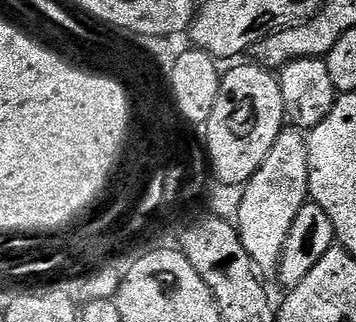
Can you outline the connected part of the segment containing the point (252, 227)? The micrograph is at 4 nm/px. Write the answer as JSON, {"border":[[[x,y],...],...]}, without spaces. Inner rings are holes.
{"border":[[[285,127],[278,134],[274,146],[270,146],[266,162],[262,162],[252,179],[243,185],[244,197],[240,200],[240,209],[234,219],[242,246],[246,246],[246,254],[250,254],[261,273],[275,273],[279,269],[280,255],[286,246],[286,234],[290,234],[290,226],[294,226],[294,218],[298,218],[298,210],[309,203],[309,182],[308,137],[301,129]]]}

